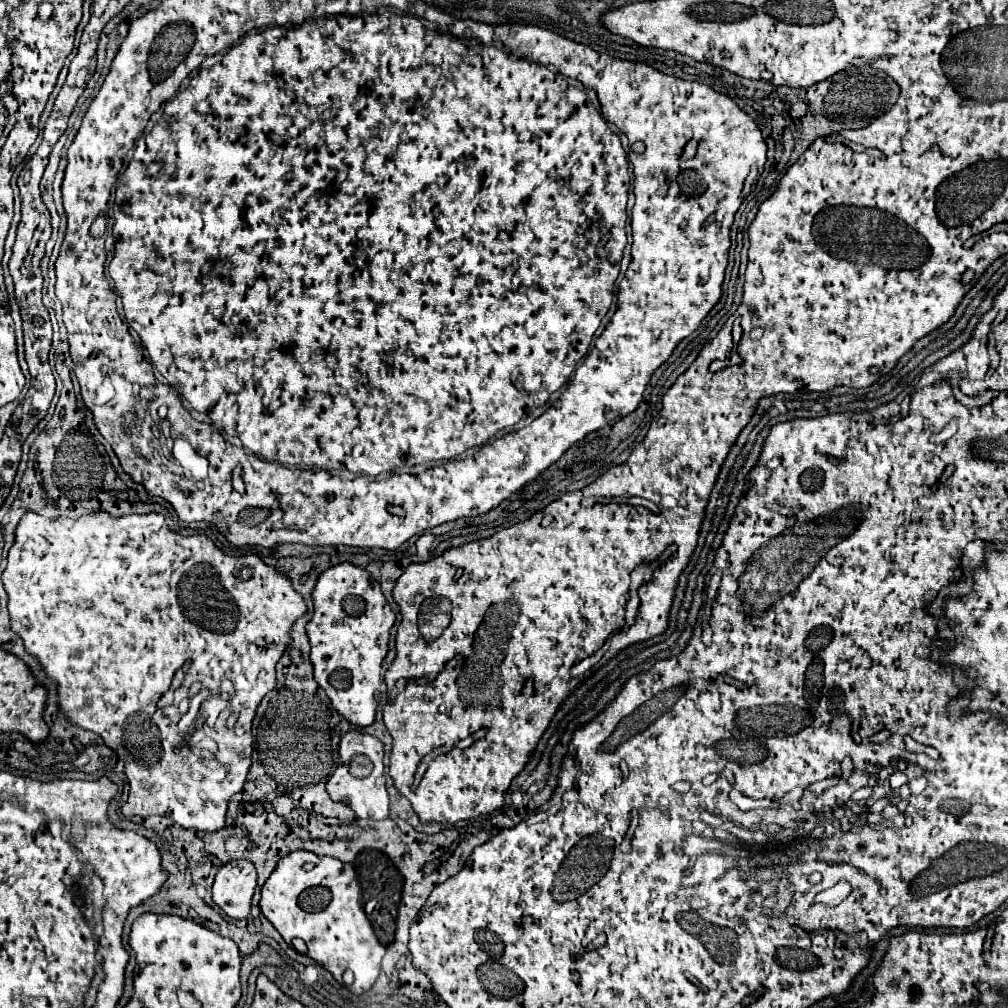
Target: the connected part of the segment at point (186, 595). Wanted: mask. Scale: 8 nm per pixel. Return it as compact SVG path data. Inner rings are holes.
M25 514L25 516L21 518L19 526L17 526L17 532L15 532L15 544L13 544L11 550L9 550L7 570L3 572L3 584L5 584L7 594L9 594L11 628L13 628L13 632L17 632L17 634L23 638L23 642L25 642L25 650L41 660L41 664L45 666L49 678L57 678L57 682L59 682L59 706L61 706L61 712L63 712L63 714L65 714L73 724L79 724L81 728L99 734L99 736L103 738L103 742L105 742L109 748L113 748L117 754L121 754L121 758L125 760L125 772L127 772L127 778L129 778L129 786L131 786L131 788L129 788L129 800L127 800L127 804L121 808L121 812L123 812L125 816L141 816L141 818L147 818L147 816L153 816L153 814L163 814L163 816L169 814L169 816L171 816L177 824L181 824L183 828L195 828L195 830L203 830L203 832L215 832L215 830L223 828L223 826L225 826L227 802L229 802L229 798L231 798L233 794L237 794L237 792L243 788L245 776L247 776L247 772L249 772L249 768L251 768L251 752L253 752L251 720L253 720L253 716L255 716L255 708L259 706L261 698L263 698L269 690L273 690L273 686L275 686L275 664L279 662L279 658L281 658L281 654L285 652L285 646L287 646L287 642L289 642L289 628L293 626L293 622L295 622L299 616L303 616L303 614L307 612L307 606L305 606L303 598L293 590L293 586L291 586L291 582L285 578L285 574L277 572L273 566L267 566L259 556L253 556L253 554L251 554L251 556L249 556L249 554L247 554L247 556L227 556L225 552L221 552L221 550L219 550L219 548L217 548L217 546L215 546L207 536L203 536L203 534L201 534L201 536L181 536L181 534L175 534L175 532L171 532L165 524L161 526L161 514L143 514L143 516L139 516L139 514L131 514L131 516L121 516L121 518L109 518L109 514L91 514L89 518L81 518L81 520L71 520L71 518L47 520L47 518L39 516L39 514ZM185 664L189 664L189 670L187 670L185 676L183 676L183 684L175 690L175 702L173 702L171 706L159 708L159 706L157 706L159 698L169 690L175 672L177 672L181 666L185 666ZM209 678L231 680L235 692L227 698L227 708L223 710L223 714L219 714L219 718L217 718L217 722L215 722L213 728L199 728L199 730L191 732L189 738L179 738L179 734L177 734L177 722L179 722L181 716L183 716L183 714L179 712L179 702L181 702L183 698L187 698L187 696L193 696L193 694L189 694L191 686L195 686L195 684L199 684L199 686L211 686L211 680L209 680Z

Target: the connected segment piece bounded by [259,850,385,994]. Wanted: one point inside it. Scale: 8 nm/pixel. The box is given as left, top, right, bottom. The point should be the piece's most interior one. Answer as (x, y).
(317, 898)

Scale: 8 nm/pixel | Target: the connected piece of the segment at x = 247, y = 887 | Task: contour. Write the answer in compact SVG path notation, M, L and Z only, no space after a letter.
M231 860L215 876L213 902L231 918L247 918L255 886L257 874L253 862Z

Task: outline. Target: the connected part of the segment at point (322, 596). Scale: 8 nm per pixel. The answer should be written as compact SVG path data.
M349 562L331 566L323 570L317 578L317 584L311 592L313 598L313 616L307 622L305 630L311 642L311 664L313 664L313 676L317 678L317 684L325 690L335 710L347 718L351 724L363 728L373 724L377 700L375 694L381 686L381 672L383 672L383 658L387 654L389 646L389 630L395 624L395 614L385 602L385 596L381 594L379 582L375 582L367 570L357 568Z

